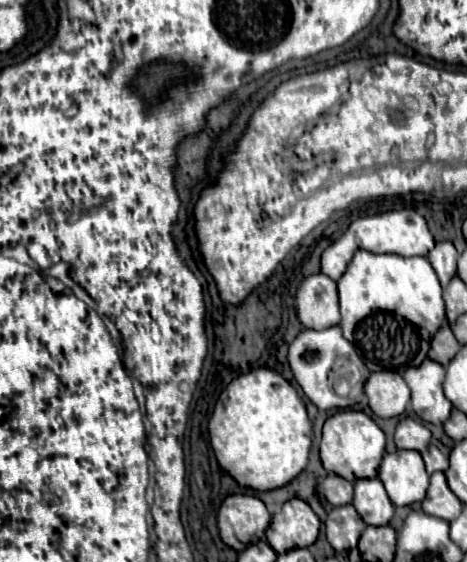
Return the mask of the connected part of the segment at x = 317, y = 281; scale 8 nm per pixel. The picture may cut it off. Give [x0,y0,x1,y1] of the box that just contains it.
[296,275,340,329]

